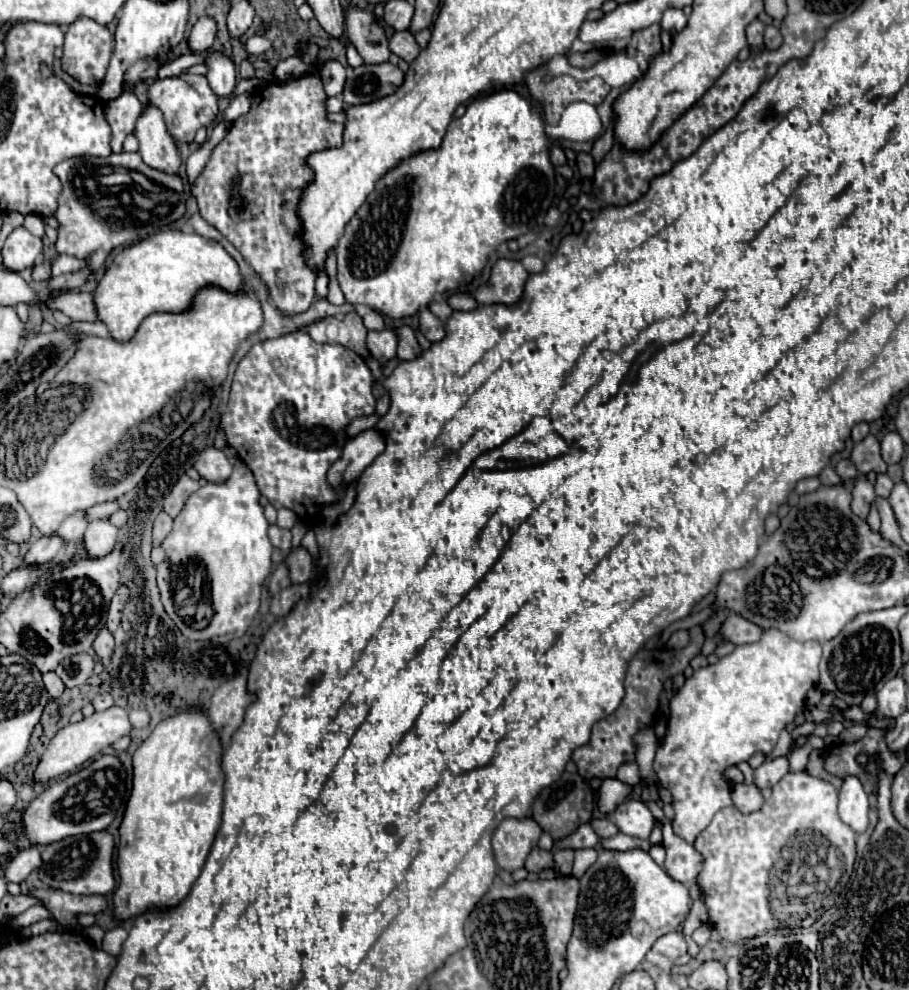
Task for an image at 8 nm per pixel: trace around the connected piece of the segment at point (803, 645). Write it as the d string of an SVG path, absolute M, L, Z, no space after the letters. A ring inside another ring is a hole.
M766 630L758 642L736 646L736 650L720 658L720 662L696 670L674 694L670 700L668 728L656 750L654 772L658 784L668 788L672 794L672 828L676 836L692 844L696 836L712 822L714 814L732 804L730 784L724 780L726 768L748 760L754 752L772 752L780 730L786 728L786 724L790 724L804 708L806 692L818 684L818 662L820 644L816 640L796 642L780 630Z

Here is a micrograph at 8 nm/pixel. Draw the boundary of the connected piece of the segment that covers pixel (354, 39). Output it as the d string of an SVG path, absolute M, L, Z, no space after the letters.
M358 6L346 10L346 28L348 40L356 46L358 54L366 64L382 64L390 58L388 36L374 12L368 12Z

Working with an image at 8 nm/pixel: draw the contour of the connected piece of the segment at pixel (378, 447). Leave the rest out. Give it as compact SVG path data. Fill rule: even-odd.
M368 428L352 436L344 446L342 458L332 466L328 474L328 482L332 486L340 486L342 482L350 484L362 474L366 466L372 464L372 460L378 454L382 454L384 448L386 448L386 440L378 428Z

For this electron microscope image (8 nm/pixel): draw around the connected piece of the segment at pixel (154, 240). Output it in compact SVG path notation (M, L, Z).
M164 230L120 250L106 268L94 290L94 306L110 338L128 342L140 322L152 312L182 312L190 306L202 286L220 286L228 292L242 292L244 280L232 256L214 240L180 230Z

